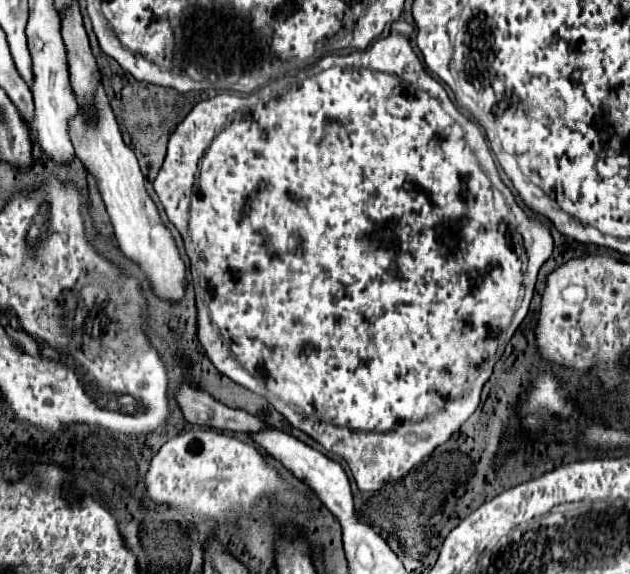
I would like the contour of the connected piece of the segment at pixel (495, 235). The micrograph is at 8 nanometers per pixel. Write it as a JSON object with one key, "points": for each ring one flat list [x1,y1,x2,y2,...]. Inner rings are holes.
{"points":[[391,34,387,38,381,38,377,40,375,44,371,44,367,50,356,50,352,53,341,56,341,55,328,55,323,57,323,60,315,66,309,66,301,70,297,76,283,76,283,78,277,78,273,80,271,84,259,88,257,92,253,92,251,96,247,98,241,98,241,96,233,96,233,94,219,94,215,98,209,98,209,100,203,100,199,102,197,106,193,106,193,110,185,116,185,120,175,128,175,132,171,134,169,138,169,146,167,146,167,156,165,156,165,162,159,170,159,176,155,178,153,182,155,186,155,192,169,216,169,222,179,230,179,234,183,236,185,240,185,250,187,254,195,254,195,260,193,260,193,268,195,268,195,276,193,276,193,284,197,288,197,308,199,308,199,296,201,296,201,310,197,312,197,338,199,338,199,344,203,346,207,358,213,362,213,366,229,376,233,382,245,386,247,390,263,396,273,408,277,408,287,420,289,424,293,424,295,428,303,430,305,434,309,434,313,440,317,440,325,450,341,456,349,470,353,472,353,478,357,482,357,488,361,492,367,492,367,490,379,490,383,484,391,482,391,480,399,480,401,476,405,476,415,464,419,464,427,454,431,454,437,446,441,446,443,442,447,442,453,432,457,432,461,428,461,424,477,410,477,404,479,404,479,396,481,396,481,388,483,384,489,380,491,372,493,372,493,366,495,362,499,360,499,356,503,354,507,342,511,340,511,336,514,335,519,325,523,321,523,318,527,316,531,300,533,298,535,285,537,281,537,272,539,268,545,264,545,260,551,256,553,252,553,238,551,238,551,232,549,228,539,220,539,218,531,218,527,216,519,206,512,191,503,184,501,176,499,176,499,170,495,166,495,160,493,160,493,154,491,150,487,148,485,144,485,136,483,132,479,130,479,126,471,120,467,120,457,108,455,104,449,100,445,88,433,80,423,64,419,62,417,54,413,52,413,48,409,46,409,40,405,36,399,36,399,34],[203,158,203,164,201,164,201,170,197,174,197,162],[447,402,453,402,453,408,447,410]]}

